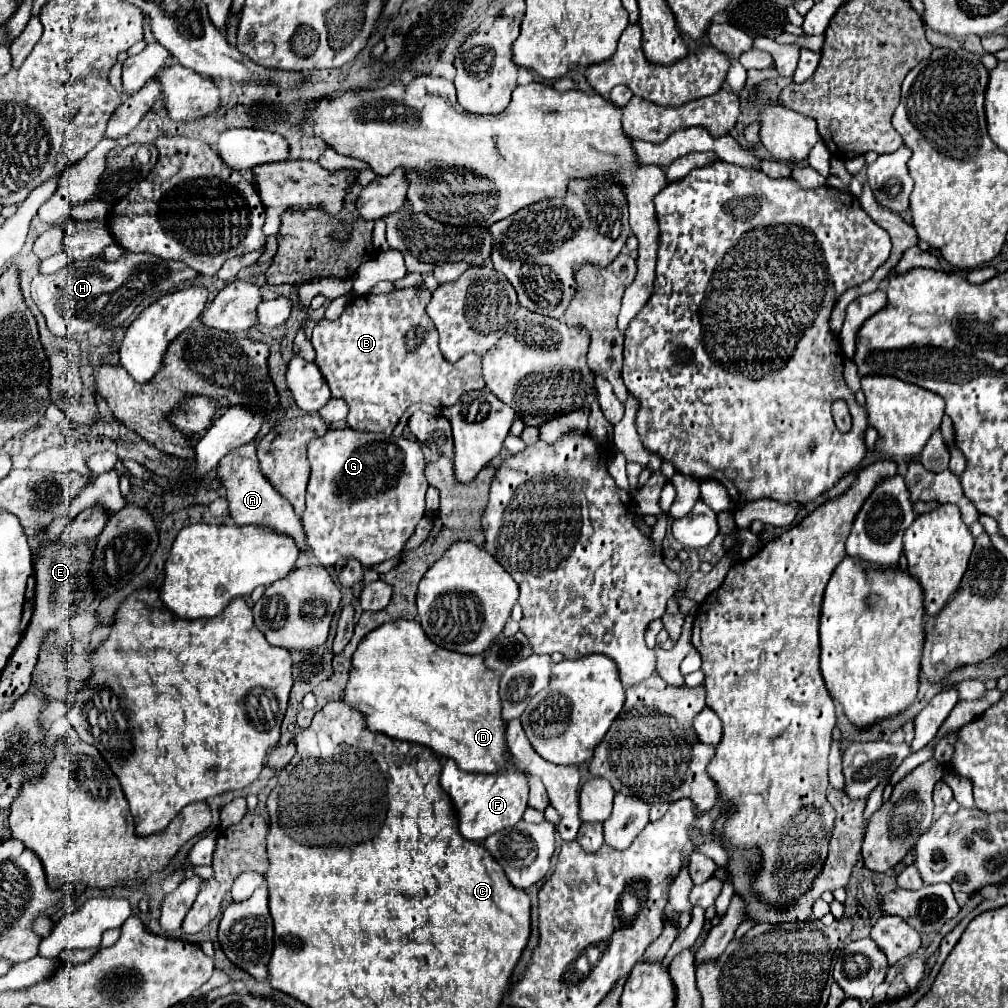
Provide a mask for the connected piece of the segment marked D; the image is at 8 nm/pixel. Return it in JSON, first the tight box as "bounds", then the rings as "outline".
{"bounds":[343,619,511,773],"outline":[[[397,619],[397,621],[389,621],[385,625],[379,625],[377,629],[369,631],[369,635],[363,637],[361,645],[357,647],[357,651],[353,653],[353,659],[351,659],[351,667],[349,667],[349,681],[343,689],[343,703],[347,703],[349,707],[357,709],[363,717],[365,717],[365,723],[371,731],[379,731],[379,733],[385,733],[393,739],[399,739],[399,741],[411,741],[411,743],[419,743],[419,745],[425,745],[429,749],[433,749],[437,755],[443,755],[443,757],[451,757],[455,759],[457,767],[463,769],[463,771],[471,771],[471,773],[495,773],[501,765],[507,763],[507,759],[511,759],[511,755],[507,753],[505,749],[505,721],[501,719],[501,701],[499,701],[499,677],[485,667],[483,663],[483,655],[461,655],[461,653],[455,653],[455,651],[449,651],[449,649],[441,649],[439,645],[435,645],[421,629],[419,621],[407,621],[407,619]]]}

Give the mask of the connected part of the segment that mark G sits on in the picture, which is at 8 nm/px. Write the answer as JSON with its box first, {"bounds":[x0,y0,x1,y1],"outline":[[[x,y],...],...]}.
{"bounds":[301,429,429,569],"outline":[[[329,429],[325,435],[307,445],[311,477],[307,485],[307,507],[301,517],[307,545],[317,557],[319,565],[333,567],[341,557],[353,557],[367,569],[375,563],[399,555],[407,539],[415,533],[417,523],[425,515],[425,493],[429,483],[425,479],[425,459],[421,445],[407,437],[387,437],[383,433]]]}

